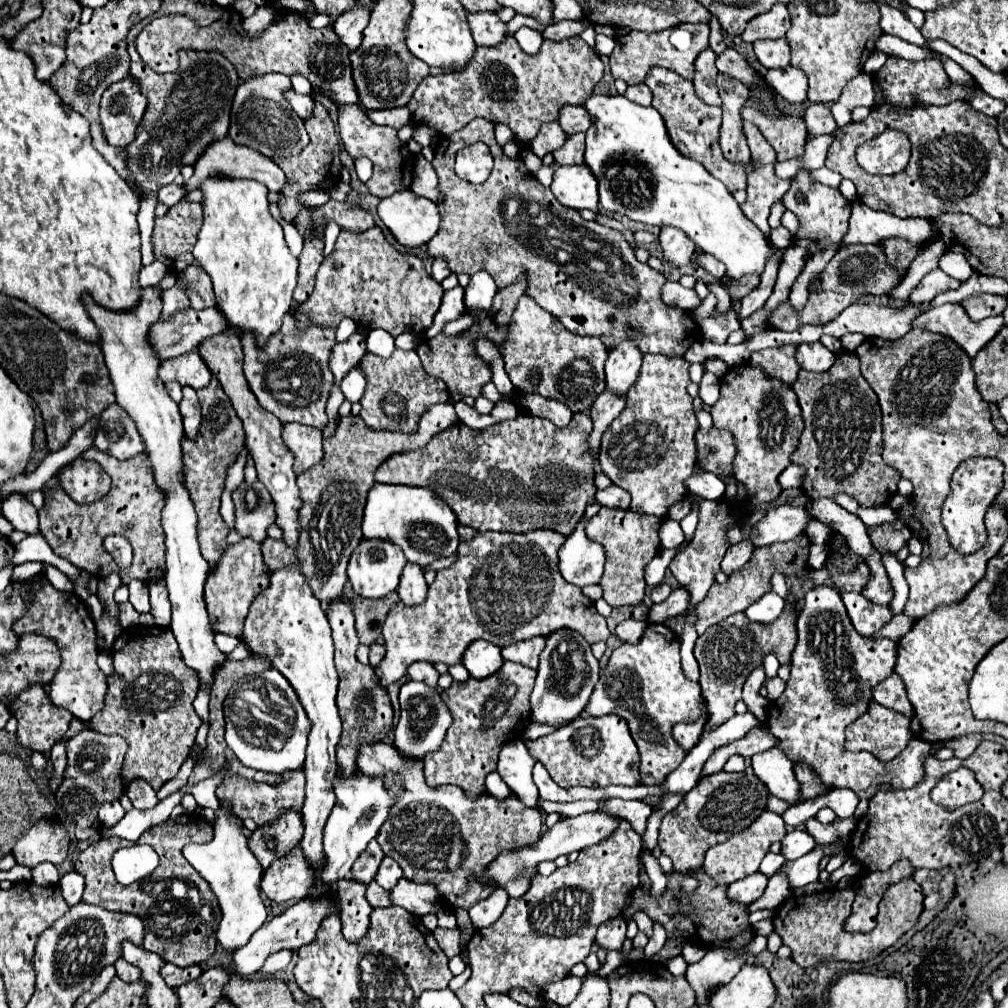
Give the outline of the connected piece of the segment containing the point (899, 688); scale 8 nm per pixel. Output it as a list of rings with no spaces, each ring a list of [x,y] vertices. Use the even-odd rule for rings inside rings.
[[[890,674],[886,680],[882,680],[876,688],[874,688],[874,700],[882,706],[888,706],[904,716],[911,718],[913,715],[913,707],[910,700],[904,692],[904,684],[900,680],[898,674]]]

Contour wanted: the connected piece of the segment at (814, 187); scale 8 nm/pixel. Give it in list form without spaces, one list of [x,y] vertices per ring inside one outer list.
[[[806,170],[796,174],[796,182],[792,184],[792,188],[784,196],[784,206],[790,212],[794,212],[798,222],[800,222],[800,226],[796,230],[796,236],[794,236],[794,244],[804,248],[810,256],[820,254],[826,246],[838,246],[848,232],[852,202],[846,200],[840,194],[840,190],[812,182],[810,174]]]

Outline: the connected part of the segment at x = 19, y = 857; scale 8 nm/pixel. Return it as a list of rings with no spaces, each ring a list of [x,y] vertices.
[[[38,820],[14,846],[12,856],[18,864],[34,868],[40,862],[62,864],[68,856],[70,840],[60,840],[60,828],[52,826],[46,820]]]

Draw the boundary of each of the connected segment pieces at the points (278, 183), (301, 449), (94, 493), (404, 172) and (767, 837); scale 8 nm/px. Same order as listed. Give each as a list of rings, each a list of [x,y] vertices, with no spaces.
[[[228,136],[224,140],[218,140],[218,144],[212,144],[212,148],[208,148],[208,152],[204,152],[204,156],[200,156],[200,160],[194,164],[194,176],[186,182],[186,190],[198,188],[198,184],[210,174],[232,176],[232,178],[254,178],[254,180],[266,184],[270,192],[282,192],[290,184],[286,174],[280,170],[280,166],[274,164],[272,158],[260,156],[260,152],[256,152],[252,148],[238,146]]]
[[[288,422],[288,424],[282,424],[282,438],[288,450],[294,454],[296,474],[308,470],[310,466],[322,460],[322,432],[320,430],[312,426]]]
[[[78,456],[58,470],[62,490],[78,504],[92,504],[100,500],[110,488],[110,476],[94,460]]]
[[[342,104],[338,108],[338,126],[340,126],[340,138],[344,142],[346,152],[352,158],[368,156],[372,160],[372,164],[374,164],[372,178],[366,182],[370,194],[374,194],[378,198],[386,198],[386,196],[392,196],[394,192],[410,188],[414,156],[410,154],[410,150],[408,150],[408,146],[404,142],[400,144],[394,128],[374,124],[360,104]]]
[[[764,812],[764,816],[760,816],[760,820],[756,820],[752,826],[744,828],[744,832],[728,838],[726,842],[718,844],[718,846],[712,846],[708,852],[706,852],[706,858],[704,858],[704,872],[716,882],[716,884],[732,884],[736,880],[742,880],[746,878],[748,874],[756,872],[762,858],[770,852],[770,846],[774,842],[782,842],[782,838],[786,836],[784,832],[784,820],[780,814],[774,814],[774,812]]]

